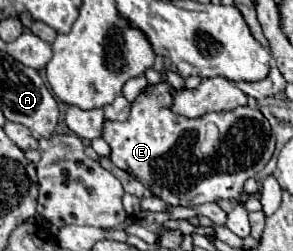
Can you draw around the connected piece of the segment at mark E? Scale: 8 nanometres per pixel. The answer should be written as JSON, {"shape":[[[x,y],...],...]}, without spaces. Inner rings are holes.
{"shape":[[[161,80],[157,84],[145,86],[145,90],[131,102],[129,108],[129,118],[125,122],[115,122],[115,120],[105,120],[103,124],[103,140],[109,144],[109,160],[117,168],[125,168],[131,176],[135,176],[145,188],[149,188],[157,198],[161,198],[169,206],[185,206],[185,208],[195,208],[207,202],[217,202],[217,200],[233,200],[241,194],[245,180],[255,178],[269,158],[273,156],[275,150],[275,140],[271,126],[267,118],[249,106],[239,106],[235,110],[227,112],[209,112],[201,118],[185,118],[173,112],[173,88],[167,80]],[[207,126],[215,126],[217,138],[209,148],[205,150],[203,140]]]}

